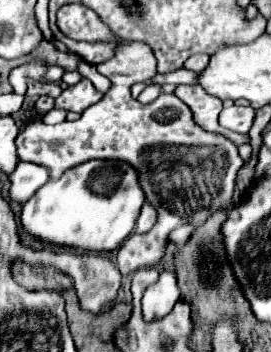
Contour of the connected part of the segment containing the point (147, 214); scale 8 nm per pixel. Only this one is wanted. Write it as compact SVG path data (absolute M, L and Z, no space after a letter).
M145 202L145 204L143 204L143 208L141 208L141 214L139 214L139 218L137 218L135 232L137 232L137 234L147 234L147 232L155 226L155 220L157 220L155 206Z

